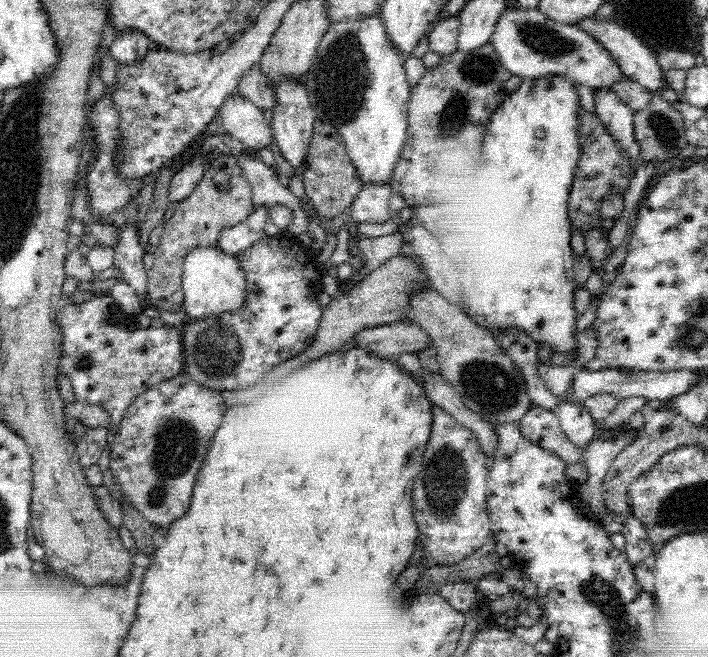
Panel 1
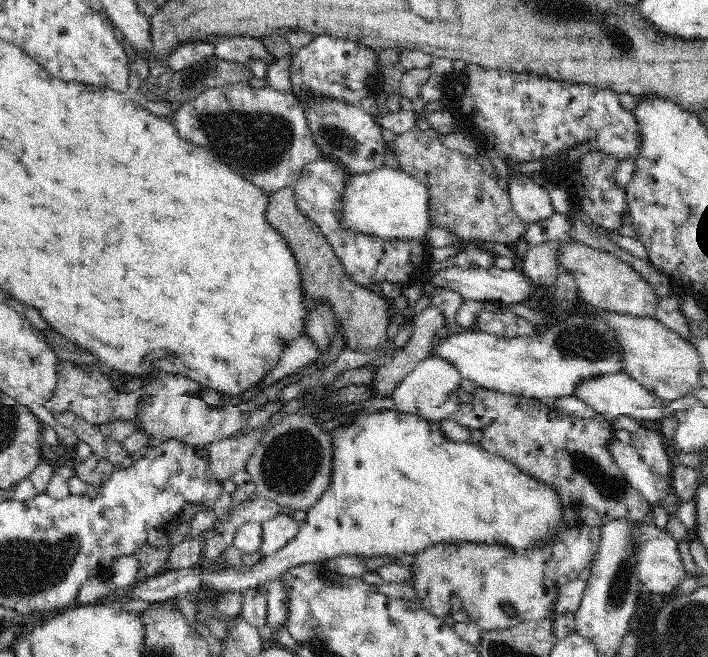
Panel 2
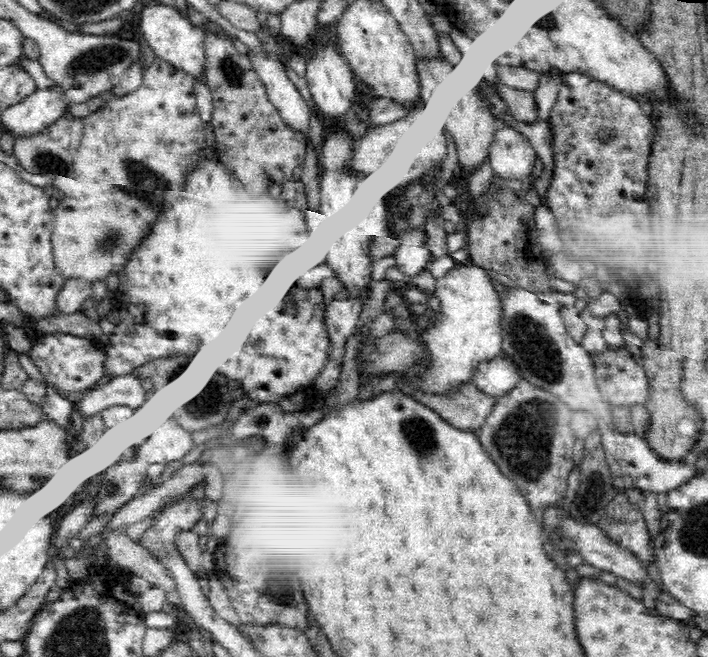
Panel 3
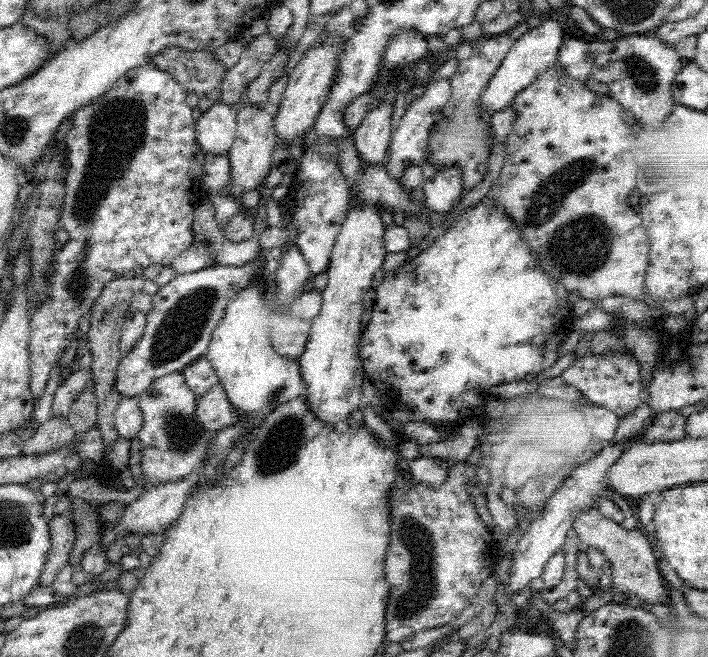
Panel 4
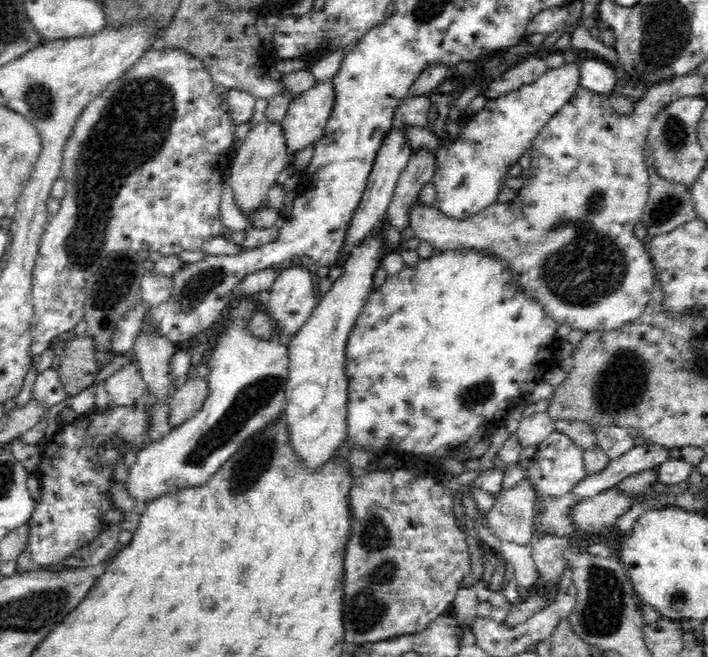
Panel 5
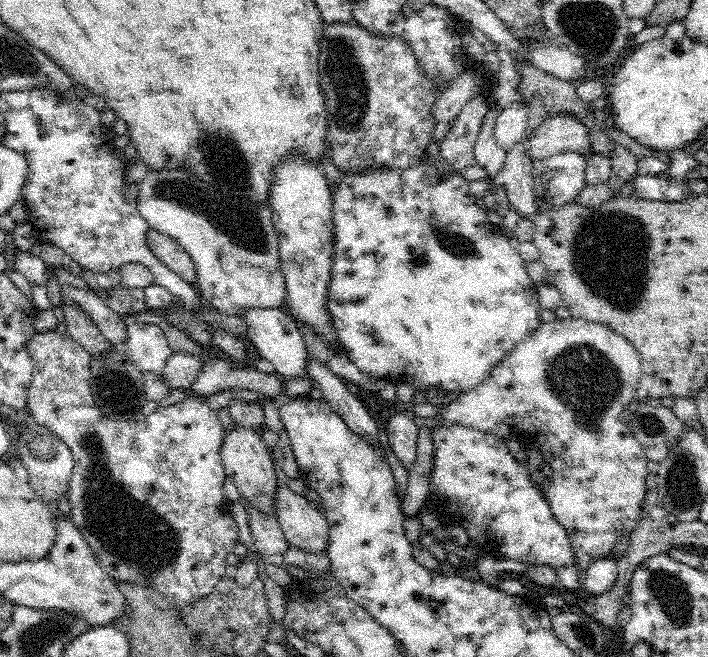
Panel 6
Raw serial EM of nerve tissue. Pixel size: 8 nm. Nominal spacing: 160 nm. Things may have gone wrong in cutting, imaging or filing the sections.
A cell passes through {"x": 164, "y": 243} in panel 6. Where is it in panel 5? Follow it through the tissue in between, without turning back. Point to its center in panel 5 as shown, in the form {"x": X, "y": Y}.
{"x": 188, "y": 400}

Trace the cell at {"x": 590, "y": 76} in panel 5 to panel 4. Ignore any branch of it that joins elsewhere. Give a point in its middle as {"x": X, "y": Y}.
{"x": 574, "y": 56}

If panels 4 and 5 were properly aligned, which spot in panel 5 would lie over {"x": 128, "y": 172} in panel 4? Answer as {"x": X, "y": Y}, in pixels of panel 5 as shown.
{"x": 148, "y": 146}

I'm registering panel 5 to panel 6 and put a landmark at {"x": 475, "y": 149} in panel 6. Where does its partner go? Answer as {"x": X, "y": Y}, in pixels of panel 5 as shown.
{"x": 484, "y": 502}

